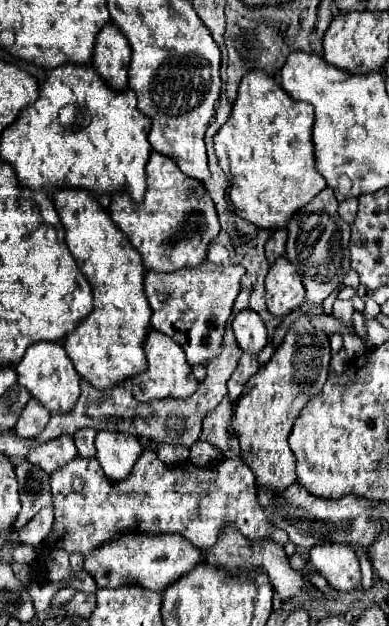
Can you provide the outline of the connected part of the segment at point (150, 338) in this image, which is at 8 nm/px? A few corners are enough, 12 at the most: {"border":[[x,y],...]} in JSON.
{"border":[[166,334],[144,338],[148,368],[130,378],[138,402],[188,398],[198,380]]}

